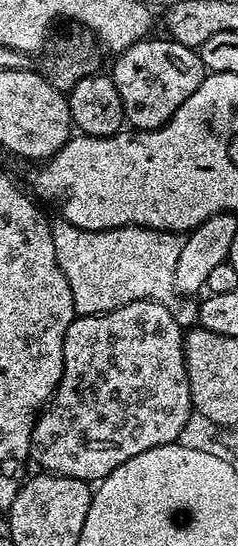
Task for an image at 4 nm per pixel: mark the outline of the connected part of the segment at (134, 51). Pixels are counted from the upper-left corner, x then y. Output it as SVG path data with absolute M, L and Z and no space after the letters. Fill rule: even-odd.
M170 38L151 39L138 40L133 46L126 48L124 52L118 53L114 57L115 69L110 69L109 72L111 80L117 86L117 94L121 94L123 119L130 127L132 124L132 129L135 130L150 130L160 128L162 124L168 124L175 111L181 106L181 102L185 102L185 98L189 98L189 94L193 94L193 90L197 90L197 86L201 86L205 75L203 63L196 49L178 44L176 40Z

